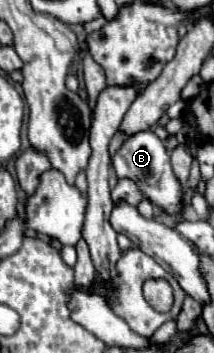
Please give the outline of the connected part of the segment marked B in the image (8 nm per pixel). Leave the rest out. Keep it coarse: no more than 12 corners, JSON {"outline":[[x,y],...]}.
{"outline":[[150,129],[128,135],[114,153],[118,179],[178,213],[184,191],[164,143]]}

